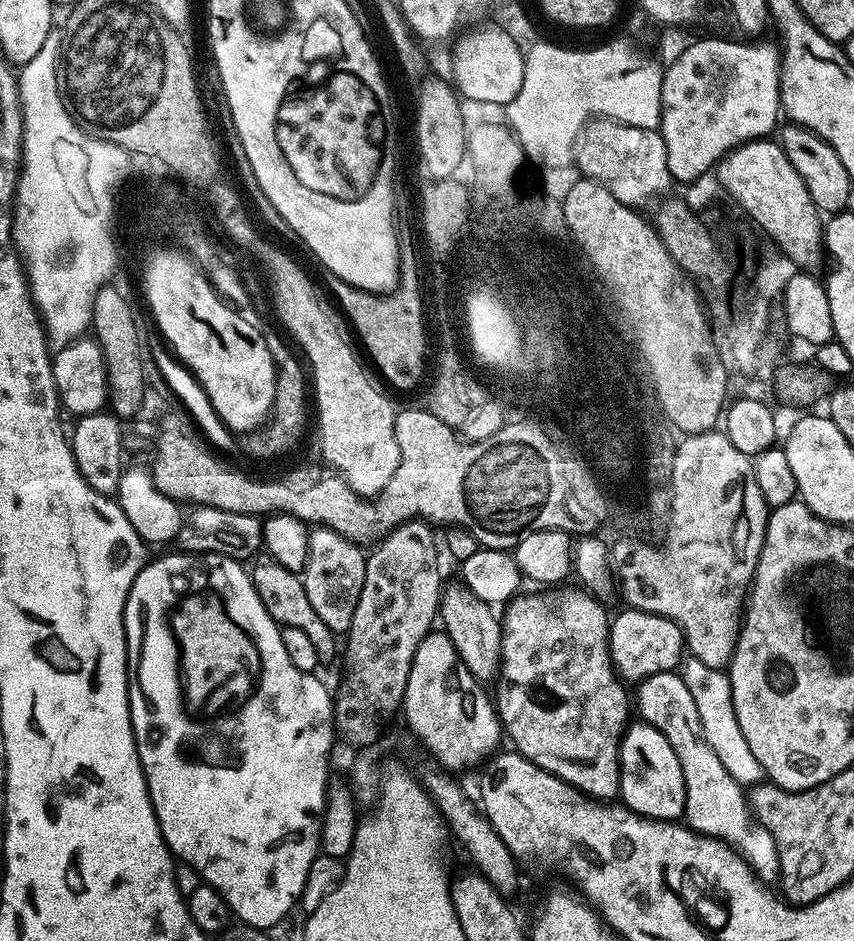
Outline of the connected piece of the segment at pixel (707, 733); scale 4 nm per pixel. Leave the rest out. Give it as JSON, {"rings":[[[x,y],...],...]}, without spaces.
{"rings":[[[688,658],[682,664],[682,677],[690,694],[693,695],[704,740],[721,760],[725,773],[741,782],[747,782],[751,776],[759,777],[762,769],[754,758],[750,746],[746,746],[746,738],[742,738],[742,730],[738,726],[732,701],[732,683],[729,682],[727,675],[719,668],[706,666],[706,662]]]}

